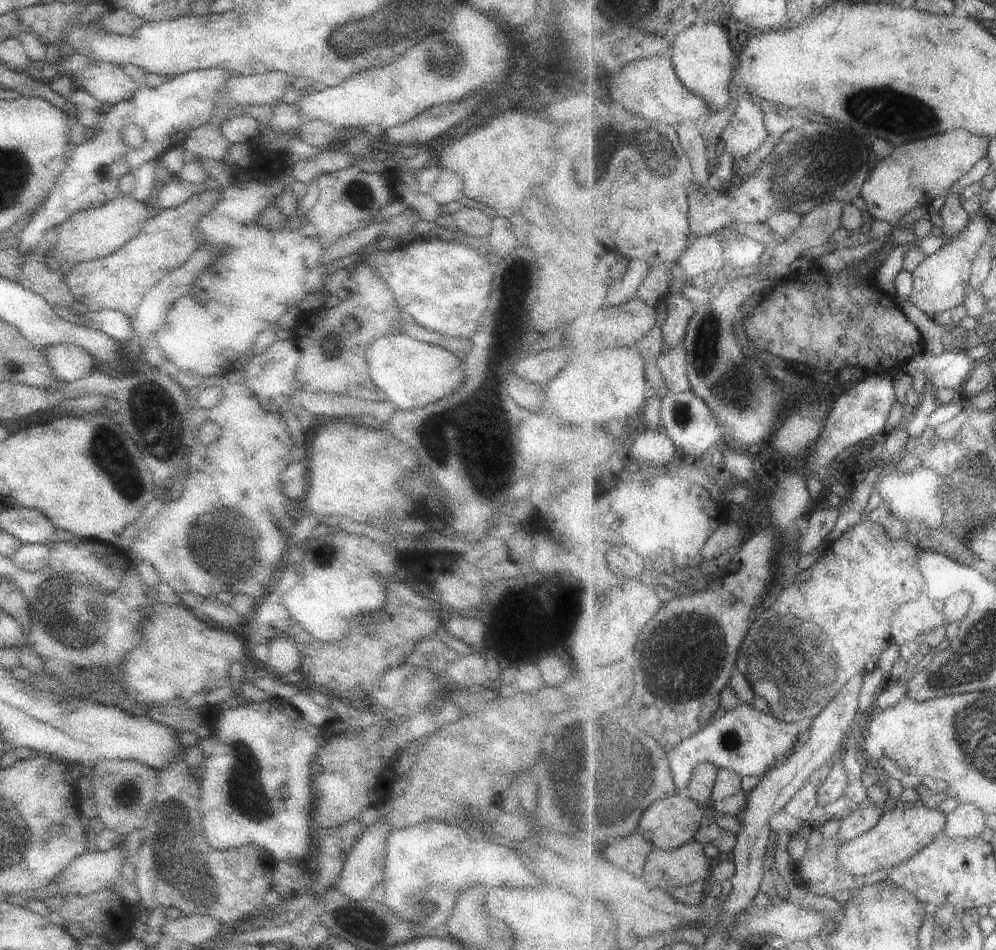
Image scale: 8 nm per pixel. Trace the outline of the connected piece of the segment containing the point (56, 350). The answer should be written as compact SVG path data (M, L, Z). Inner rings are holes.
M73 343L44 346L40 350L58 380L67 382L81 380L93 374L97 368L90 352Z

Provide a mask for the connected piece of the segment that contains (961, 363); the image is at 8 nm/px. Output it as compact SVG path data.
M947 349L942 356L934 358L930 380L933 390L938 388L964 390L975 372L975 366L979 362L972 360L968 354L960 349Z

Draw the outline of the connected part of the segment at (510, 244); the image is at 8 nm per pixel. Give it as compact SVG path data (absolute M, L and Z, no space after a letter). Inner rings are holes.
M466 195L462 197L460 202L464 207L478 209L485 212L487 215L490 215L493 222L493 229L488 238L488 247L497 260L500 260L500 258L506 258L506 256L512 254L512 252L518 248L518 242L516 242L518 238L513 231L509 218L496 214L492 207L472 200Z

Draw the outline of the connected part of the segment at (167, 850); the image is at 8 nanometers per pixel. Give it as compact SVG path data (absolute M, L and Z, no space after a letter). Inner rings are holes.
M170 768L170 770L158 771L160 790L155 798L154 806L151 808L150 814L147 816L147 823L143 830L142 836L142 848L140 848L138 862L135 863L137 868L137 889L139 890L142 902L148 910L152 910L157 906L164 906L164 908L170 908L175 906L184 915L208 915L220 919L224 924L241 924L241 922L250 917L257 917L262 907L266 904L266 898L273 892L272 891L272 879L274 876L275 866L278 862L270 853L266 853L264 849L261 849L258 845L244 845L240 848L227 848L220 850L209 845L209 842L205 838L203 832L203 812L201 809L201 780L194 777L194 781L186 782L190 778L188 774L188 768L186 768L186 778L182 780L182 772L184 768Z

